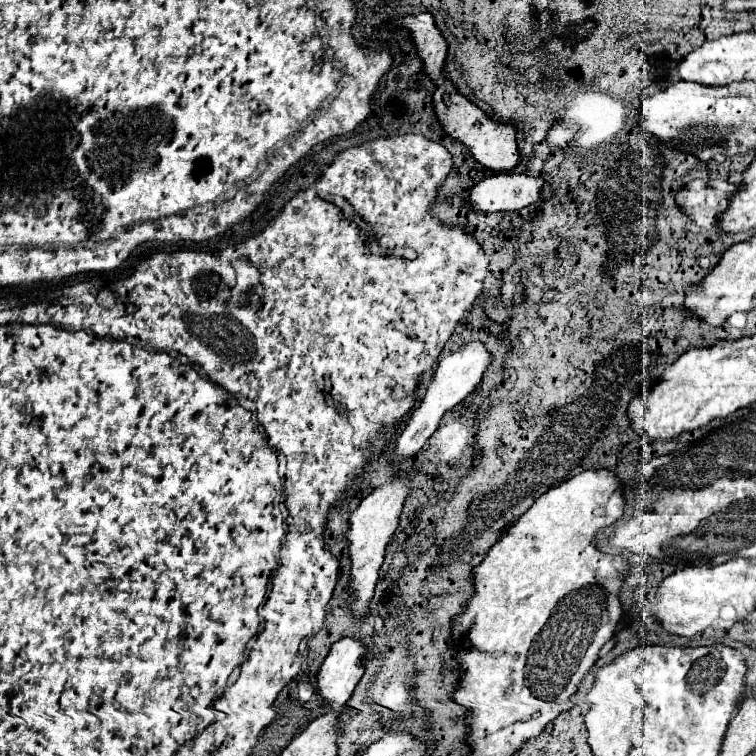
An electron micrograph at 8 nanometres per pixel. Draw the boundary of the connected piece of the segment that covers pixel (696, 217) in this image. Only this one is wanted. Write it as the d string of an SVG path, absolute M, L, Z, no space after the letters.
M698 178L674 194L676 206L696 224L710 232L716 230L716 216L726 210L728 196L736 186L722 178Z

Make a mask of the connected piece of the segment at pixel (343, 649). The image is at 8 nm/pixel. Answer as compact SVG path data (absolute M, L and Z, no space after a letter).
M342 638L332 644L316 674L318 696L328 708L334 708L334 712L338 714L344 714L346 700L364 674L362 658L366 652L368 650L362 642L354 638Z

